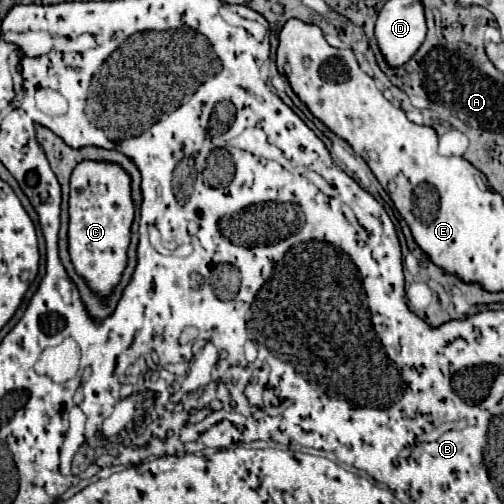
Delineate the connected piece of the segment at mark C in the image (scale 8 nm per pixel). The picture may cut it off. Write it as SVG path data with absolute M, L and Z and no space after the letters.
M83 160L75 166L69 182L69 256L75 272L97 298L109 300L123 276L133 218L131 176L119 164Z

